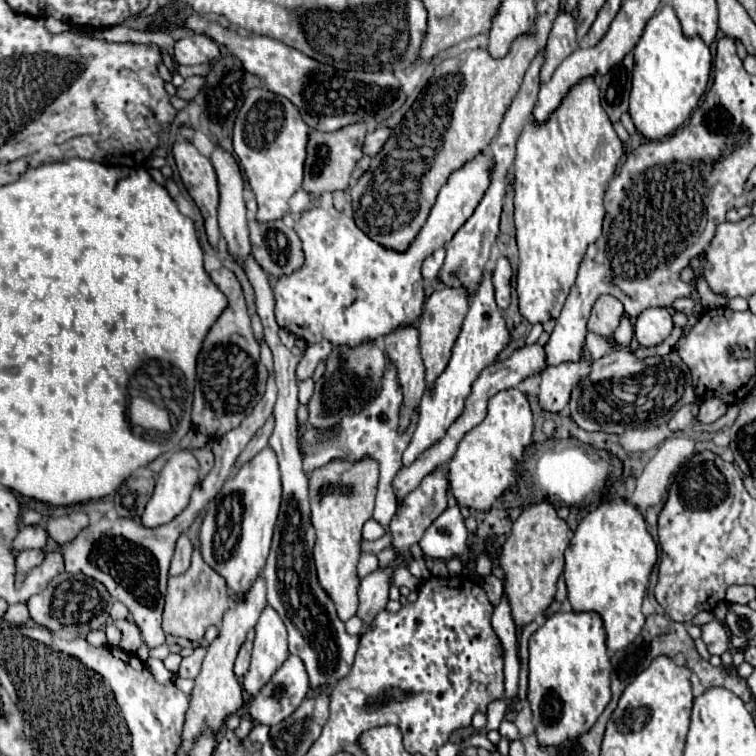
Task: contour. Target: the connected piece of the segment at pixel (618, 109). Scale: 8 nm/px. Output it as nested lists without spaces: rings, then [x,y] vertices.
[[[626,55],[620,65],[616,65],[606,81],[600,83],[602,107],[608,113],[610,121],[616,123],[622,113],[628,111],[628,95],[630,95],[630,79],[632,79],[632,55]]]

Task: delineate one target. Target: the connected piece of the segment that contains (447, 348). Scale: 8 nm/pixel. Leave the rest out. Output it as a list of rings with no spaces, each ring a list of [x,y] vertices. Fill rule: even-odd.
[[[438,289],[430,295],[430,299],[424,303],[424,313],[418,321],[418,331],[420,331],[420,355],[426,367],[426,381],[430,391],[434,389],[436,379],[444,373],[450,357],[452,357],[452,347],[460,335],[462,323],[466,319],[466,309],[468,309],[468,293],[466,289]]]

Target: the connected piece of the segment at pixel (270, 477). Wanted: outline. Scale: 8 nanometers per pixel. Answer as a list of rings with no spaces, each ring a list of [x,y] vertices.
[[[266,447],[240,471],[228,477],[218,497],[214,497],[214,501],[210,501],[210,505],[206,507],[200,525],[200,551],[204,561],[220,577],[224,577],[228,589],[232,591],[232,601],[244,599],[246,591],[266,567],[280,509],[280,497],[282,485],[278,477],[278,461],[274,457],[274,451]]]

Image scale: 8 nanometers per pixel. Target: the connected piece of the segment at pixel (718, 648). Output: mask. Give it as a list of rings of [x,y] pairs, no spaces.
[[[712,619],[706,625],[702,625],[700,629],[702,629],[702,641],[706,643],[706,647],[708,647],[708,651],[712,655],[722,655],[722,653],[728,651],[726,631],[724,631],[724,627],[716,619]]]

